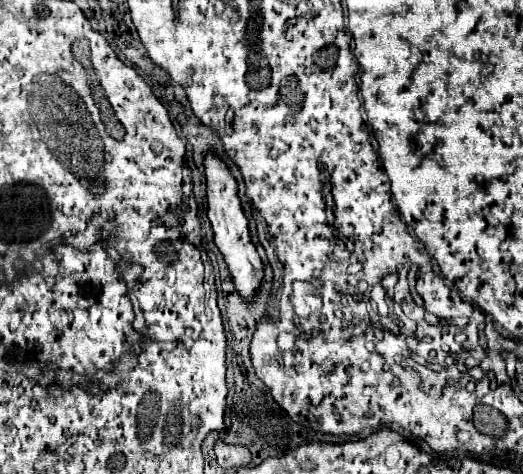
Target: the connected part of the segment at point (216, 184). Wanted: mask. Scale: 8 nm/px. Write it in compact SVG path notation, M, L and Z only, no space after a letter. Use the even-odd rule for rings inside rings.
M212 151L204 155L204 175L206 175L206 199L208 199L208 219L214 229L214 241L224 255L224 261L230 269L234 285L244 299L252 299L260 289L260 281L264 277L264 265L260 255L250 239L248 219L244 215L240 197L238 197L238 183L234 175L228 171L228 165Z

